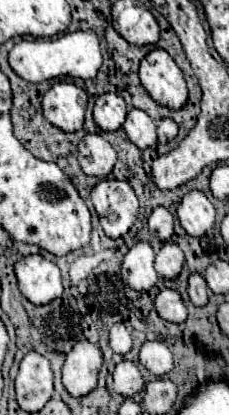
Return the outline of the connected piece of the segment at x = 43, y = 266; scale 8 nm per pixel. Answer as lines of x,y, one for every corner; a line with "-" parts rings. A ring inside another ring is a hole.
30,254
16,262
18,288
24,298
40,306
62,296
62,276
58,266
42,254

